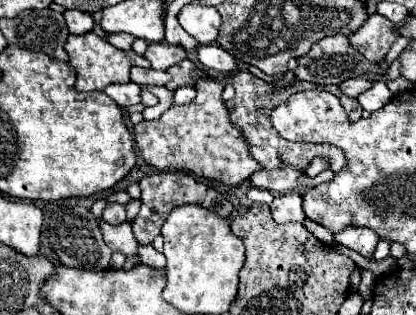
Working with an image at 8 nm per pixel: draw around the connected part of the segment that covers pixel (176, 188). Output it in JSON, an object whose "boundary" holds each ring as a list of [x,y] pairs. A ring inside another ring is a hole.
{"boundary":[[[159,172],[159,174],[143,176],[139,184],[141,184],[141,210],[133,222],[133,234],[135,234],[139,244],[151,244],[153,238],[161,234],[161,226],[163,226],[165,218],[169,216],[169,212],[181,204],[205,206],[221,218],[229,218],[229,214],[233,210],[229,200],[225,200],[211,186],[201,184],[195,176],[191,176],[187,172]]]}

